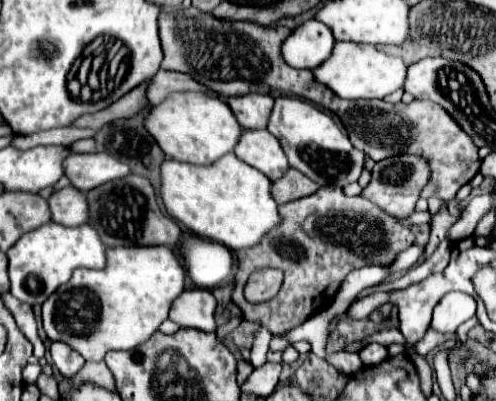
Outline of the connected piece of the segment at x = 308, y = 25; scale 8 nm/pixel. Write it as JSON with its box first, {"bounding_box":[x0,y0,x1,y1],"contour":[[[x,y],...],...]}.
{"bounding_box":[280,20,334,68],"contour":[[[308,20],[290,32],[290,36],[282,42],[280,54],[292,68],[316,68],[330,56],[332,46],[334,38],[328,26]]]}

